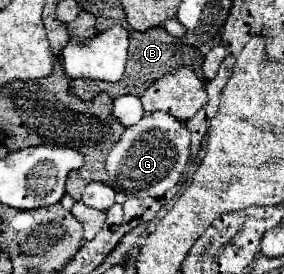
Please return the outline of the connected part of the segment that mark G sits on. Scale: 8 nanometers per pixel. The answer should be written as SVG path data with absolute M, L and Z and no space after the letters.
M156 111L144 115L136 125L128 127L114 149L110 149L106 157L106 169L110 173L108 183L116 191L124 191L134 197L160 197L178 183L188 161L190 131L176 117Z

